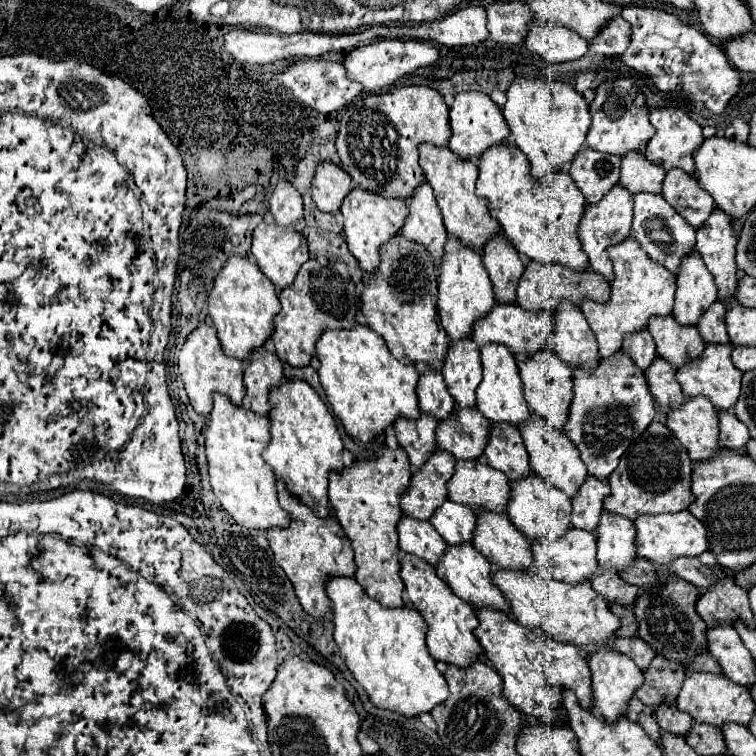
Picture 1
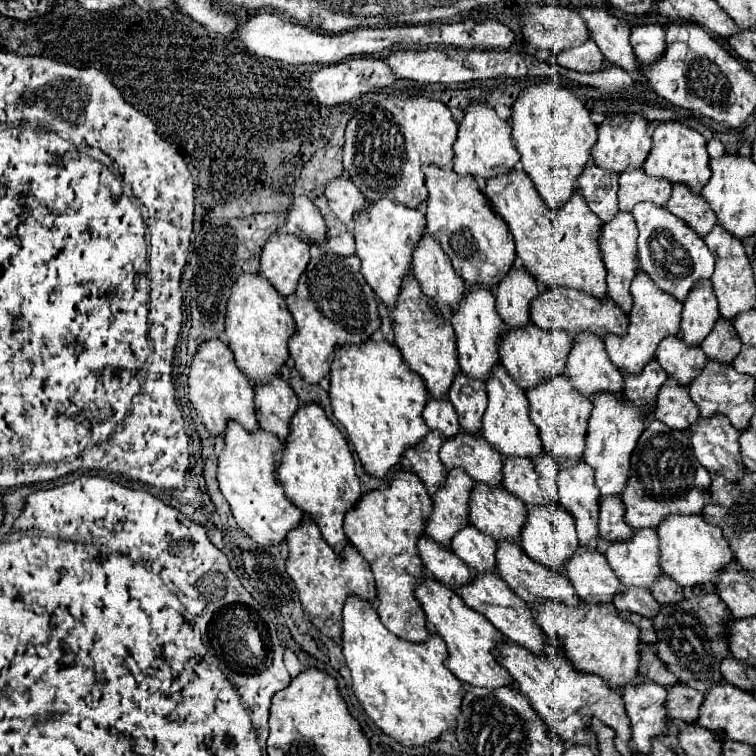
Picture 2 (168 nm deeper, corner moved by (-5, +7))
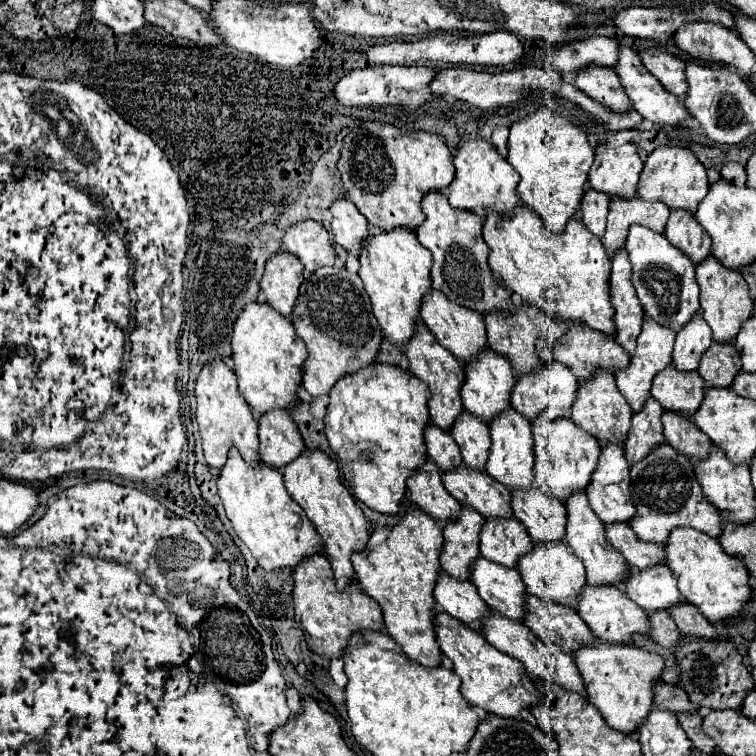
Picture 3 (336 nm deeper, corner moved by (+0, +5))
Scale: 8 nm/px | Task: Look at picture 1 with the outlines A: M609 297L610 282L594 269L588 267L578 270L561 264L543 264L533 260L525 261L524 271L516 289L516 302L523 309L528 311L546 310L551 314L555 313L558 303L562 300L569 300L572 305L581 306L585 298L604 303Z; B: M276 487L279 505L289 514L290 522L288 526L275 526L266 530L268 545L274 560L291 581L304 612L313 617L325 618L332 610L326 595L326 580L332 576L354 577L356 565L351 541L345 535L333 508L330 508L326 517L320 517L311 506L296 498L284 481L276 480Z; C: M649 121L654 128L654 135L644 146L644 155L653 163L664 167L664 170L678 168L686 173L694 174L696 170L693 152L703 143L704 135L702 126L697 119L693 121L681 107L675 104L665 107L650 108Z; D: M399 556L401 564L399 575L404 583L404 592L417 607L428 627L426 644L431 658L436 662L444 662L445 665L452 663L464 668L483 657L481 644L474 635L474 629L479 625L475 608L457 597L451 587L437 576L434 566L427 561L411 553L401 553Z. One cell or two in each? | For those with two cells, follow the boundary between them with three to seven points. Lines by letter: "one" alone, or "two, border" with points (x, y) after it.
A: one
B: one
C: one
D: one

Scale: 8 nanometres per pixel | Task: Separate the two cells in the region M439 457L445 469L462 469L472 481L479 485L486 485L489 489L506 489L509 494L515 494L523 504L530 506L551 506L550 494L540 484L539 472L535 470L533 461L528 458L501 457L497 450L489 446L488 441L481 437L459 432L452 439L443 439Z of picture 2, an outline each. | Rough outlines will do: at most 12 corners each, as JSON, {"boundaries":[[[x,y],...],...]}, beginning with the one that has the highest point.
{"boundaries":[[[481,437],[443,439],[445,469],[503,487],[503,457]],[[503,457],[503,489],[523,504],[551,506],[528,458]]]}

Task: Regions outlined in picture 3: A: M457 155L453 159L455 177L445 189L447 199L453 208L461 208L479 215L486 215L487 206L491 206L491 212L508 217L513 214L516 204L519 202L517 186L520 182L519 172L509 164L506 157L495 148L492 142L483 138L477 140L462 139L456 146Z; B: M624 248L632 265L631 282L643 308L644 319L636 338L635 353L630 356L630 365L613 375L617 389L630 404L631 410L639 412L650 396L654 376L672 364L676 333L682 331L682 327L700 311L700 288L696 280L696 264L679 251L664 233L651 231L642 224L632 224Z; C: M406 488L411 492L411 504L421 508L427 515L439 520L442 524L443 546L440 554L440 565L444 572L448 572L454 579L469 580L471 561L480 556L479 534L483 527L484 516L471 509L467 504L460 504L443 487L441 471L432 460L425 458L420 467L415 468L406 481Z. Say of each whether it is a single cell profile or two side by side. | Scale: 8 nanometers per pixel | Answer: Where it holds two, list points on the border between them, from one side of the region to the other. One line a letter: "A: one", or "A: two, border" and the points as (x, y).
A: one
B: two, border (644, 315), (654, 319), (663, 326), (669, 327), (675, 333)
C: two, border (460, 504), (457, 517), (442, 525)

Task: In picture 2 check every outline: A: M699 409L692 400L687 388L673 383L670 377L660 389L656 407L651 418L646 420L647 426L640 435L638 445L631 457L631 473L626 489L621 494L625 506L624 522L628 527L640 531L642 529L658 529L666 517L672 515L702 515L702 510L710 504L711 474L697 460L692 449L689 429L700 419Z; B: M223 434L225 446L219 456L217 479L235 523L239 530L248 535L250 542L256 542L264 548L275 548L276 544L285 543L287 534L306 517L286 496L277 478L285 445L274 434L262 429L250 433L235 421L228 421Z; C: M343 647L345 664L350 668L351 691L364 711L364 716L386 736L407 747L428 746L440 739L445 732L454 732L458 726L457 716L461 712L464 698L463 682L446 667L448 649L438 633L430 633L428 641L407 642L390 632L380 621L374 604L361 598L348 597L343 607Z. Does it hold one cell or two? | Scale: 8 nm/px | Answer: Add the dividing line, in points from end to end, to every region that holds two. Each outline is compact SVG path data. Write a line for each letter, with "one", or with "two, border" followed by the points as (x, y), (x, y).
A: two, border (652, 416), (671, 429), (688, 431)
B: one
C: one

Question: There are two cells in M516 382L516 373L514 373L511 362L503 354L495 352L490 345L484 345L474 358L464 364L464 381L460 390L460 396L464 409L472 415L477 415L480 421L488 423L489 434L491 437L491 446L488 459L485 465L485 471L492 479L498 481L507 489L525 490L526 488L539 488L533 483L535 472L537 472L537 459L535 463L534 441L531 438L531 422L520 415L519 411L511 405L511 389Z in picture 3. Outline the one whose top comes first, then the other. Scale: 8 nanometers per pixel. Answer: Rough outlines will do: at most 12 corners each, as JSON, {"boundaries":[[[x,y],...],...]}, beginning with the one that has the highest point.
{"boundaries":[[[484,345],[464,364],[464,409],[491,423],[511,405],[516,373]],[[512,405],[488,423],[488,475],[539,488],[531,422]]]}

